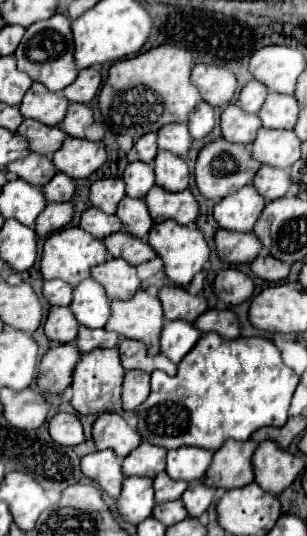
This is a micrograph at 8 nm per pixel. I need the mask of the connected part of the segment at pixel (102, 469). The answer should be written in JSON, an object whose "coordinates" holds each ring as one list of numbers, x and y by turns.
{"coordinates":[[103,450,83,456,81,472,93,482,97,482,109,496,117,498,121,494,121,484,125,474,121,470,121,460,115,456,113,450]]}

